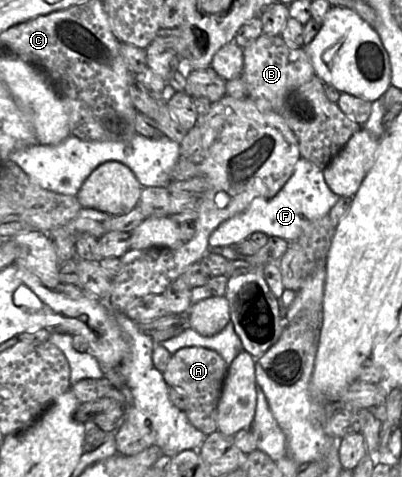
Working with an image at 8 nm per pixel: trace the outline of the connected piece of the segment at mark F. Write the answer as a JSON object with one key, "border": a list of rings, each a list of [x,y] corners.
{"border":[[[300,157],[291,177],[274,197],[256,198],[246,210],[224,221],[211,233],[209,245],[210,247],[230,246],[248,239],[254,232],[263,232],[268,237],[280,237],[288,242],[295,241],[310,225],[326,216],[339,198],[340,196],[334,193],[325,182],[323,170]]]}

